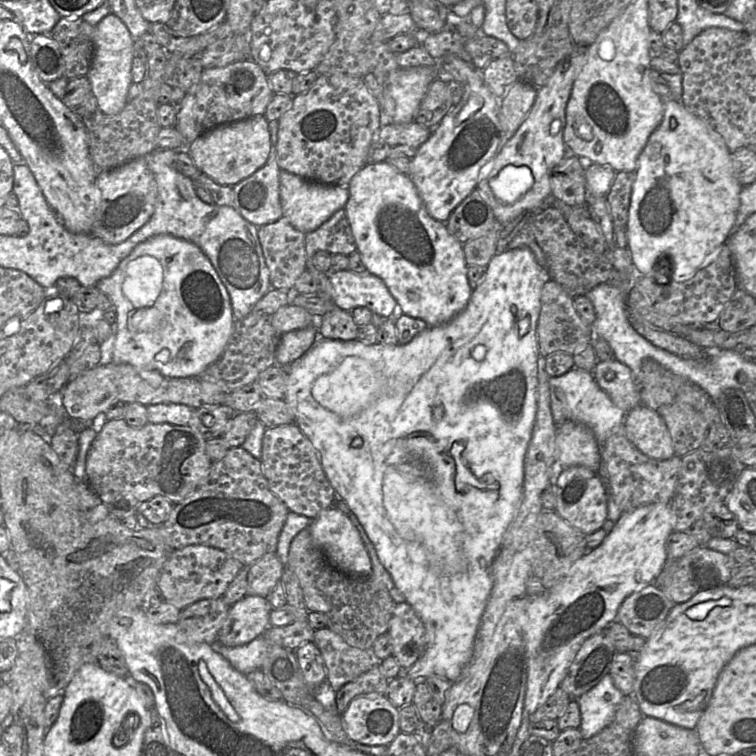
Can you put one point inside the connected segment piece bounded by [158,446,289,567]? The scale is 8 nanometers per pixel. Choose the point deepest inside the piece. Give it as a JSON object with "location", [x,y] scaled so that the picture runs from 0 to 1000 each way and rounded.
{"location":[310,675]}

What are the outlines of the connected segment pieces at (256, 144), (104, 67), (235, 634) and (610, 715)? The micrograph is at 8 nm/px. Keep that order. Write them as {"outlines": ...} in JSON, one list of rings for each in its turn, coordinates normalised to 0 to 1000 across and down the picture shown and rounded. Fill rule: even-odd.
{"outlines":[[[[349,152],[286,167],[247,193],[262,224],[288,243],[310,246],[333,231],[354,212],[360,198],[356,160]]],[[[148,16],[126,34],[126,70],[115,102],[120,122],[138,152],[156,151],[169,135],[169,119],[175,111],[177,53],[165,32]]],[[[325,787],[304,802],[288,849],[296,854],[312,856],[348,840],[357,827],[358,806],[354,790]]],[[[803,892],[790,906],[762,925],[769,946],[765,964],[771,979],[780,978],[811,955],[824,921],[810,894]]]]}

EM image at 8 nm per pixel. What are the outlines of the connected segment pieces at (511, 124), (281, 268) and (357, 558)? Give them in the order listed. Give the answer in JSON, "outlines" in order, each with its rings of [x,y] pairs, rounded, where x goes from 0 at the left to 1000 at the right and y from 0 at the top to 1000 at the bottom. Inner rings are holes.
{"outlines":[[[[684,106],[661,131],[660,157],[665,190],[676,183],[701,148],[712,123],[704,111]]],[[[373,286],[364,294],[341,300],[341,315],[356,354],[360,380],[388,382],[394,366],[405,357],[403,308]]],[[[435,671],[413,688],[407,700],[415,718],[427,729],[433,741],[448,754],[471,762],[492,759],[491,742],[475,702],[462,684],[444,671]]]]}

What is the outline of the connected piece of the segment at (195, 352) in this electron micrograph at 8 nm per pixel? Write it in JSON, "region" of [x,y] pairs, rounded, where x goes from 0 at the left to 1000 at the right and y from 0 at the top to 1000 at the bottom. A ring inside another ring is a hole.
{"region":[[[212,310],[184,321],[142,368],[127,377],[144,393],[155,413],[155,437],[146,476],[206,489],[226,500],[262,499],[298,462],[310,430],[307,403],[275,340],[257,321]]]}

